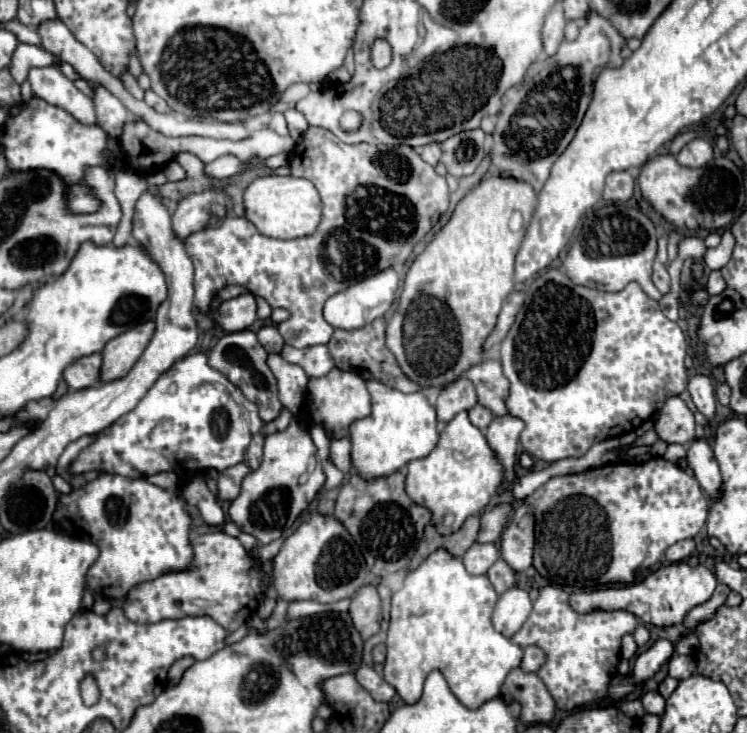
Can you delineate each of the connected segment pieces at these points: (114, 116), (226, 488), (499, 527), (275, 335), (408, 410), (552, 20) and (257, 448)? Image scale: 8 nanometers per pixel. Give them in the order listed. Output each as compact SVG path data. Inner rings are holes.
M96 84L96 116L100 120L100 126L114 138L120 140L124 124L130 120L128 110L122 106L122 102L112 96L102 84Z
M244 462L222 470L220 472L220 480L218 480L218 498L220 500L228 500L228 502L232 502L234 498L238 498L240 484L246 478L248 472L250 472L250 468Z
M500 504L488 512L484 512L480 516L480 532L478 532L478 540L476 542L496 542L504 530L504 524L508 520L508 512L510 506L508 504Z
M264 326L258 330L258 342L268 350L268 352L280 352L282 346L284 346L284 340L278 332L276 326Z
M378 380L366 382L372 396L372 414L350 426L352 464L364 480L390 476L408 462L428 456L438 442L438 420L434 408L420 392L404 394Z
M560 8L550 10L544 20L544 26L542 26L542 44L544 44L544 52L548 56L556 54L558 44L564 38L564 26L566 26L566 18L564 18L562 10Z
M256 434L246 450L246 460L252 470L256 470L262 462L262 446L264 446L264 434Z

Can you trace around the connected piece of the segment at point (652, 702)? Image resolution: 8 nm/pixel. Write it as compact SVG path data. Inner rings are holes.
M646 692L642 696L642 706L646 714L656 714L656 716L664 714L664 698L658 692Z

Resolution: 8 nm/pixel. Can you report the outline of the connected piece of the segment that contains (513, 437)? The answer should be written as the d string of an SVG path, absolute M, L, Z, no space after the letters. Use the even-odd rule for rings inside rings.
M502 416L494 418L492 424L486 428L486 440L492 448L494 456L498 458L502 466L502 484L498 488L498 494L502 494L506 488L510 488L516 482L516 466L518 466L518 438L524 428L524 422L514 416Z

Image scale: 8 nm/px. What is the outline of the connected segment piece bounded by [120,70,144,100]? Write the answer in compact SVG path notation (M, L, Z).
M124 70L122 74L120 74L120 80L122 80L122 84L124 84L124 88L136 98L136 100L142 100L144 98L144 90L136 84L136 78L128 72L128 70Z

